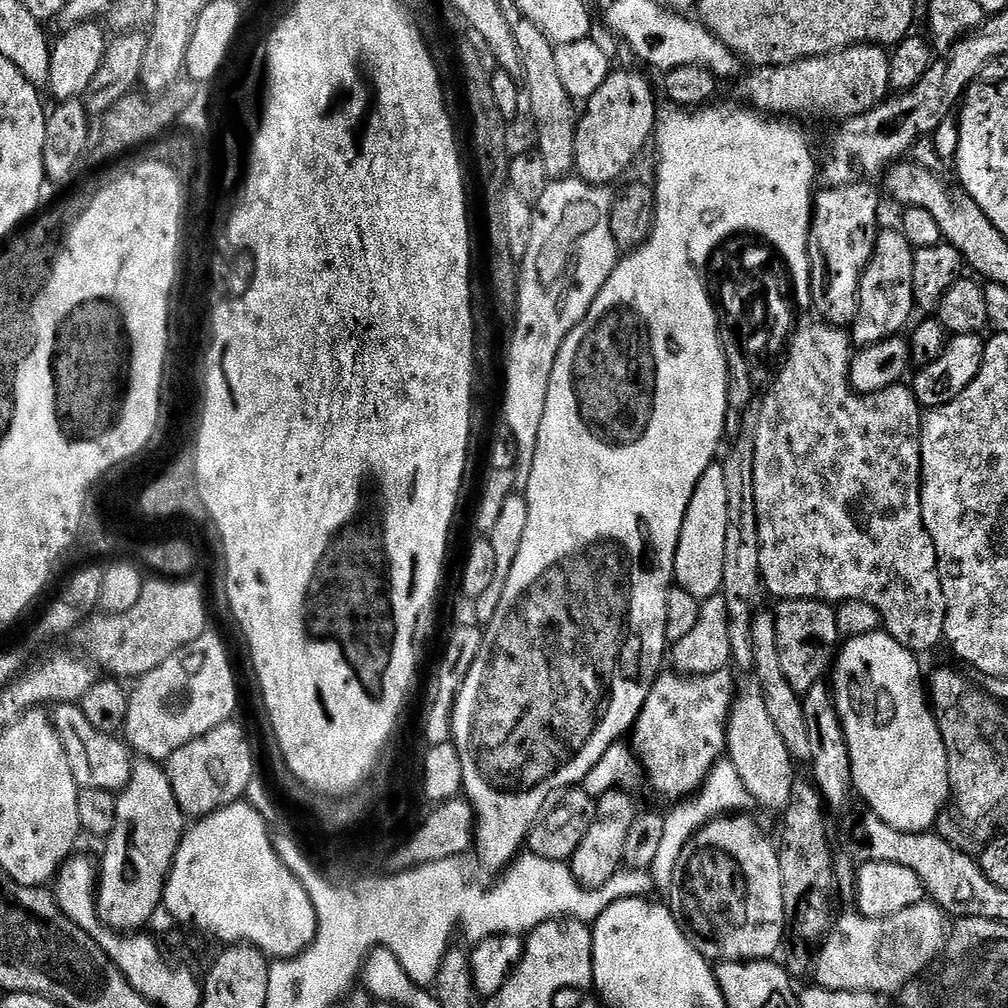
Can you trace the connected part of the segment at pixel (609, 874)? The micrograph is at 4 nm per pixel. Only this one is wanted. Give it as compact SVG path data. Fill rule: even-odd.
M613 790L598 797L594 822L590 822L586 838L582 838L578 850L574 850L570 867L582 888L606 886L606 882L610 882L610 878L614 878L614 874L621 871L624 864L626 837L630 835L630 826L634 826L638 805L622 791L624 790Z

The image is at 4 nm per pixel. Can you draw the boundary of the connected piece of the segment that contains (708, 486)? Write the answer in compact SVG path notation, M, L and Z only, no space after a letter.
M713 462L698 478L690 506L686 506L686 518L682 518L682 530L678 550L674 558L675 587L686 590L701 602L722 592L722 566L726 562L726 521L728 520L728 492L726 470L723 463Z

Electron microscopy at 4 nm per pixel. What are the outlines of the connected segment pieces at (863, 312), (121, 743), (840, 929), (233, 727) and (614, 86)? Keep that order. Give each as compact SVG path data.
M898 230L881 231L860 279L860 315L850 325L853 345L867 346L899 337L916 308L913 286L913 249L909 248L906 238Z
M79 703L57 704L51 717L62 738L62 746L70 758L70 770L74 770L74 778L81 790L93 788L116 794L127 786L134 756L123 739L117 738L111 732L97 730L87 720L86 714L82 714Z
M921 902L898 914L870 918L851 910L837 919L814 956L815 983L835 992L899 993L945 951L950 920L937 904Z
M235 719L226 721L222 726L214 726L214 730L206 730L202 738L194 738L194 742L186 742L182 750L174 750L166 761L166 771L173 787L174 797L178 798L178 806L185 817L201 818L222 810L236 801L245 799L247 786L257 775L256 760L252 757L252 744L248 741L248 732Z
M614 70L598 86L598 90L582 108L576 126L576 141L574 142L574 158L576 159L575 175L587 184L597 186L612 186L612 183L635 162L644 147L649 147L658 127L658 112L656 116L656 96L652 88L644 80L639 80L632 70Z

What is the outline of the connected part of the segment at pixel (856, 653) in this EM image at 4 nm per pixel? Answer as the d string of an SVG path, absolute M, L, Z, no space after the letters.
M881 630L862 634L861 636L849 636L841 643L836 659L830 669L830 687L832 697L836 700L836 709L840 715L840 721L846 734L846 742L850 746L850 766L852 767L852 787L858 793L863 803L871 808L872 812L878 814L887 825L894 826L895 829L902 830L904 833L918 833L929 831L940 809L944 804L949 803L950 789L948 786L948 751L944 745L944 739L940 733L940 727L936 721L936 713L926 695L926 680L920 677L920 664L917 653L911 652L909 648L903 648L893 636Z

